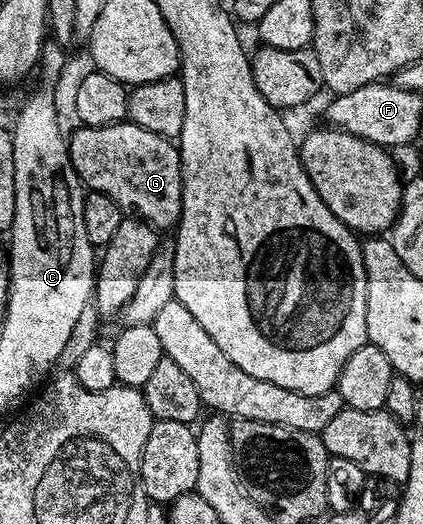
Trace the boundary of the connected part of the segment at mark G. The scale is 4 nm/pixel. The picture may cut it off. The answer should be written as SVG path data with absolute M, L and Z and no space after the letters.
M126 119L118 125L91 127L81 125L68 138L69 158L77 176L86 190L102 193L111 199L126 214L135 215L158 231L172 230L181 219L181 151L170 138L155 135L155 131L143 131Z

